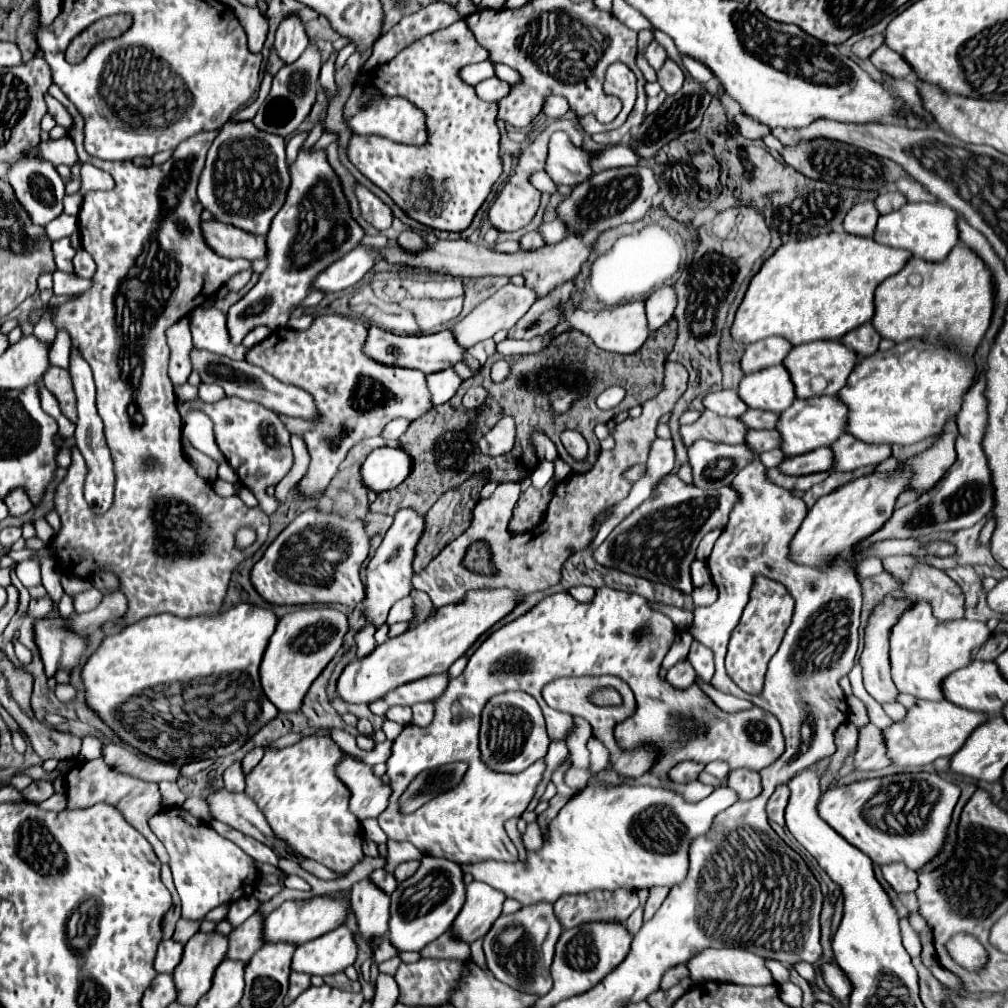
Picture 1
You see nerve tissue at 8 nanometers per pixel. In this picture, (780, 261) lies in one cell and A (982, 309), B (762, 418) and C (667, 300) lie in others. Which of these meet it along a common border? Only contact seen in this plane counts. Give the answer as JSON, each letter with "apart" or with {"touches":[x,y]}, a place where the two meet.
{"A":{"touches":[881,282]},"B":"apart","C":"apart"}

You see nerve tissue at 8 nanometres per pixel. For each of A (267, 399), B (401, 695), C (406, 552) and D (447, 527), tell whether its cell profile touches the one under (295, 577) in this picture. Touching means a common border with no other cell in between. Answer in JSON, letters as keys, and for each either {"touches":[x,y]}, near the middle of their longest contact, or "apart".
{"A":"apart","B":"apart","C":{"touches":[364,595]},"D":"apart"}

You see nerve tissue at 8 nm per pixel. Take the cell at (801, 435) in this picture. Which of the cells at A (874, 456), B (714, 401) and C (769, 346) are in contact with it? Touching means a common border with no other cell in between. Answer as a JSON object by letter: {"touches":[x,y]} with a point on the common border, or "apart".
{"A":{"touches":[837,438]},"B":"apart","C":"apart"}

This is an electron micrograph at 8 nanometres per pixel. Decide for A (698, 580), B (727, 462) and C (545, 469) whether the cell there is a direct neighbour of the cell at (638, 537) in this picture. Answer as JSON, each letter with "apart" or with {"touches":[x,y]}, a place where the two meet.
{"A":{"touches":[690,574]},"B":{"touches":[710,489]},"C":"apart"}

